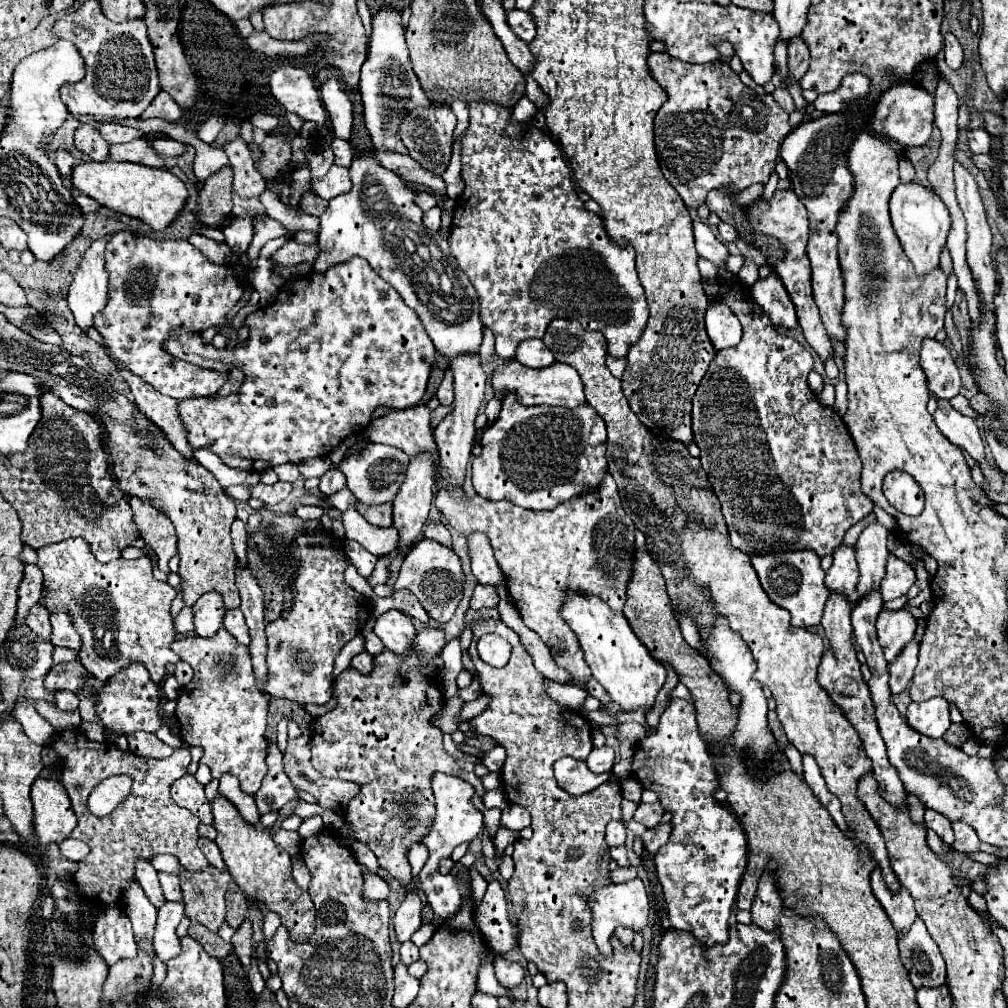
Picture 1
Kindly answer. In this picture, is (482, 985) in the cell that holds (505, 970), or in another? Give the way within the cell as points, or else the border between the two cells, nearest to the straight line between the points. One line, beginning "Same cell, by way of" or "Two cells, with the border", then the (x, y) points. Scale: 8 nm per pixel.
Two cells, with the border (494, 954), (493, 967), (497, 981), (507, 990)

